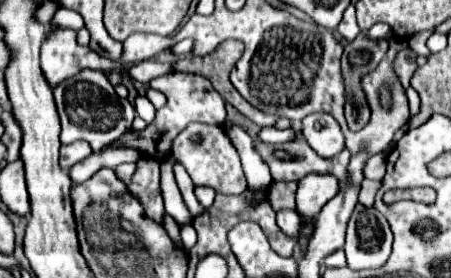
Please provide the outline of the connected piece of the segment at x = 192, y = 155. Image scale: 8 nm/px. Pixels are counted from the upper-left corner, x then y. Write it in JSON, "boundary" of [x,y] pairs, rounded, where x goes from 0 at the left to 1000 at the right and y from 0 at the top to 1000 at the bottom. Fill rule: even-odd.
{"boundary":[[[426,439],[386,496],[381,550],[392,583],[412,604],[430,662],[452,662],[475,676],[483,698],[510,698],[510,676],[545,676],[545,640],[532,597],[532,561],[501,489],[501,468],[492,453],[457,453],[443,439]],[[426,482],[448,482],[448,518],[430,518],[421,504]]]}

